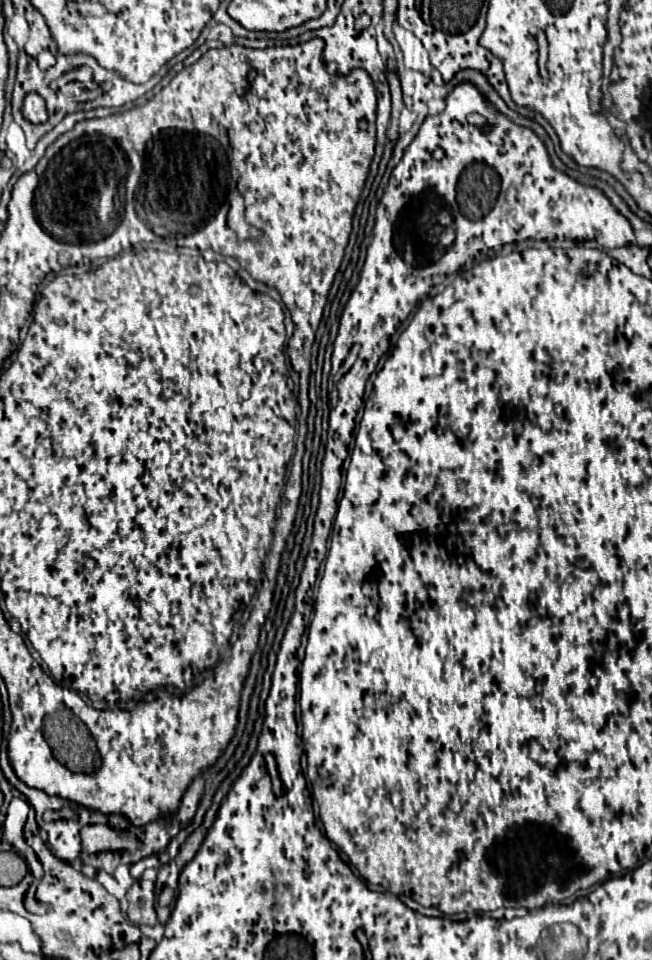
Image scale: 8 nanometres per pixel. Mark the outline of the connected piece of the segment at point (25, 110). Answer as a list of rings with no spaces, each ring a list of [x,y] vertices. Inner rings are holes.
[[[28,93],[24,99],[24,105],[22,105],[22,115],[30,123],[44,123],[48,119],[44,99],[38,93]]]

